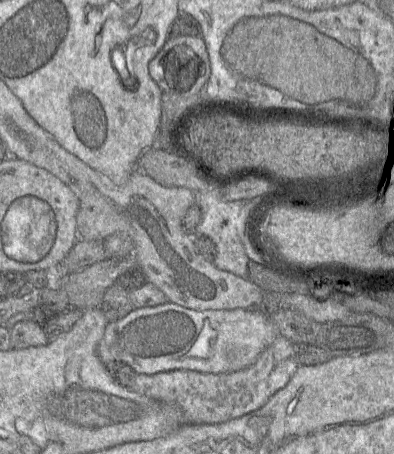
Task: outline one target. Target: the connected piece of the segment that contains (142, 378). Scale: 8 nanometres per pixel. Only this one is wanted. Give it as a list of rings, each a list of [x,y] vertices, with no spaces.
[[[278,335],[257,360],[245,369],[229,373],[173,370],[136,374],[129,389],[152,399],[177,405],[182,410],[185,424],[218,424],[262,407],[288,383],[298,367],[296,345]]]

